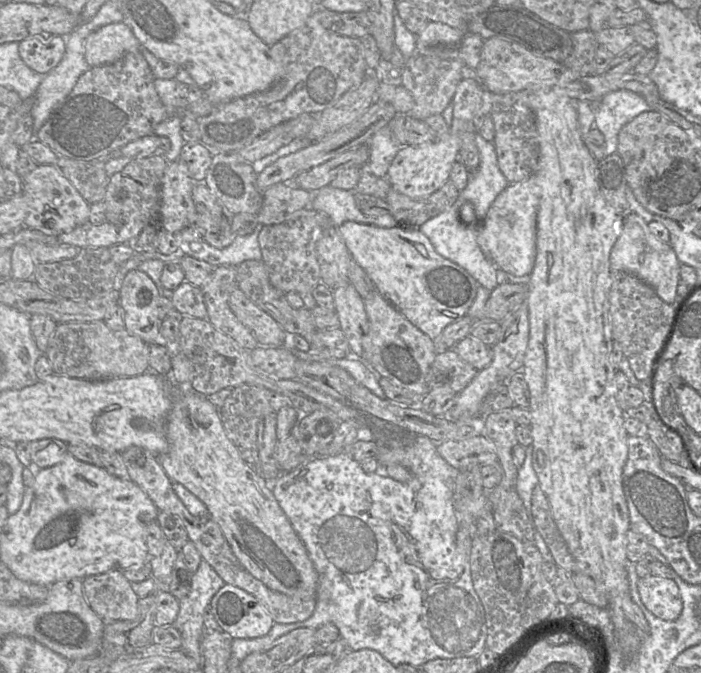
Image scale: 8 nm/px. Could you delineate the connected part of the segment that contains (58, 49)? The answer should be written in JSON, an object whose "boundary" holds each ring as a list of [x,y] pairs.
{"boundary":[[[34,36],[18,43],[19,55],[33,71],[42,75],[55,68],[66,51],[66,37]]]}

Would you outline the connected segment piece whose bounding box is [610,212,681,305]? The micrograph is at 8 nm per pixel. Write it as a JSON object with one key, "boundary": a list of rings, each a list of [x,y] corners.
{"boundary":[[[633,212],[624,217],[622,233],[610,253],[612,271],[636,275],[650,285],[665,303],[674,305],[680,279],[680,266],[681,263],[670,244],[658,240],[642,217]]]}

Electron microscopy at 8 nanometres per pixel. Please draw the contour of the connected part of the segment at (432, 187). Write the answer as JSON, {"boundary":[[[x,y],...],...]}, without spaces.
{"boundary":[[[450,131],[447,139],[436,139],[431,143],[418,146],[400,146],[385,178],[391,188],[407,197],[427,197],[449,180],[452,166],[458,160],[459,148],[459,137],[451,135]]]}

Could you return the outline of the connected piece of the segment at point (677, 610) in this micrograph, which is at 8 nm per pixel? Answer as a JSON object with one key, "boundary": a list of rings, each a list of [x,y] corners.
{"boundary":[[[647,575],[638,579],[637,590],[646,609],[656,617],[671,621],[681,614],[683,602],[673,579]]]}

